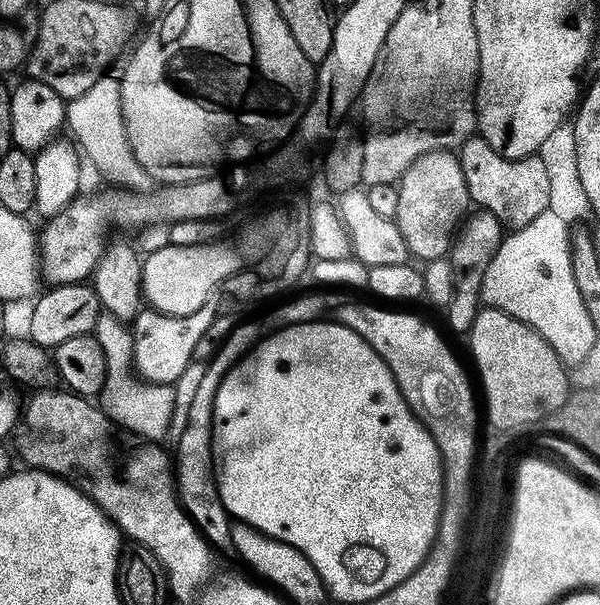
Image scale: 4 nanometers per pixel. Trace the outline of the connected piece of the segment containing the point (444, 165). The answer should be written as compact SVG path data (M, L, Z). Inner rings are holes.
M450 149L424 153L412 161L412 165L403 173L398 192L400 209L396 222L411 256L415 260L438 259L441 255L443 258L449 252L464 216L472 207L457 154Z

